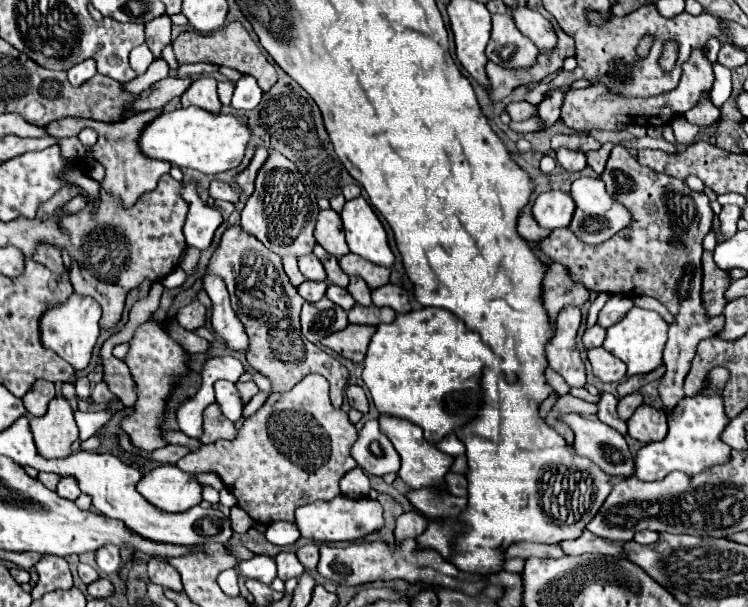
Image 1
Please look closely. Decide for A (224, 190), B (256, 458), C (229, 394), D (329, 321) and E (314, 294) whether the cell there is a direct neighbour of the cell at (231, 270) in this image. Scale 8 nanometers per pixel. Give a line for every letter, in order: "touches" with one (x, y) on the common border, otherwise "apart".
A: apart
B: touches (316, 374)
C: apart
D: touches (300, 326)
E: touches (300, 295)

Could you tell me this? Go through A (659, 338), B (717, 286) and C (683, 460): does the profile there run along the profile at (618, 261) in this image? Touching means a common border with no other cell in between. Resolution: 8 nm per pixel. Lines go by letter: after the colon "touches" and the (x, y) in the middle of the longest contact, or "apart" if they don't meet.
A: touches (665, 342)
B: touches (700, 291)
C: touches (675, 406)

